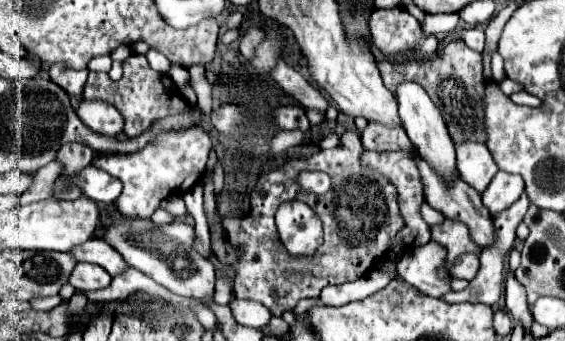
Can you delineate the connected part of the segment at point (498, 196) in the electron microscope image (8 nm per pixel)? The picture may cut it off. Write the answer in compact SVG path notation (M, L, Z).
M497 172L487 190L481 194L483 204L491 214L499 214L507 210L523 192L523 178L509 172Z

